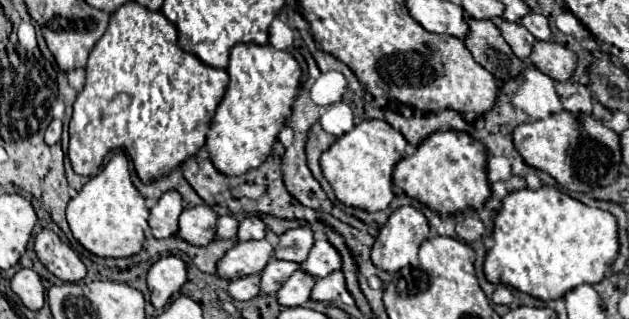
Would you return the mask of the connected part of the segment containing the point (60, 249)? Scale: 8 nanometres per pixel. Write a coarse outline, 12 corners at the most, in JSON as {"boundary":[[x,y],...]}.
{"boundary":[[50,229],[36,235],[34,253],[62,281],[86,275],[80,257]]}

